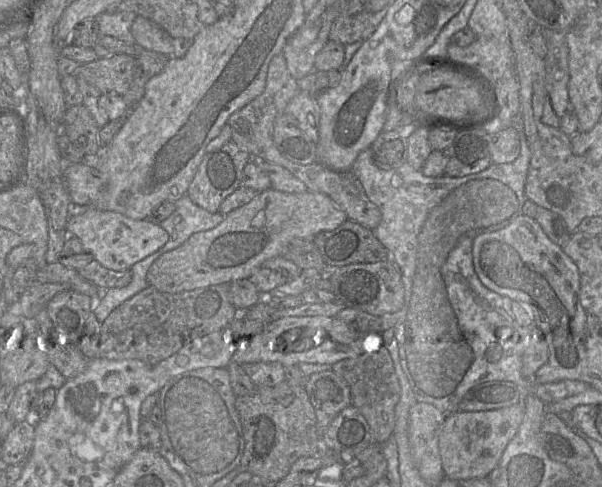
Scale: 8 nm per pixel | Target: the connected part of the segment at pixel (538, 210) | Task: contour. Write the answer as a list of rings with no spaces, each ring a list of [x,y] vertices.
[[[527,199],[523,204],[522,214],[534,219],[549,239],[560,247],[569,241],[571,233],[568,231],[563,218],[557,213],[545,209]]]

